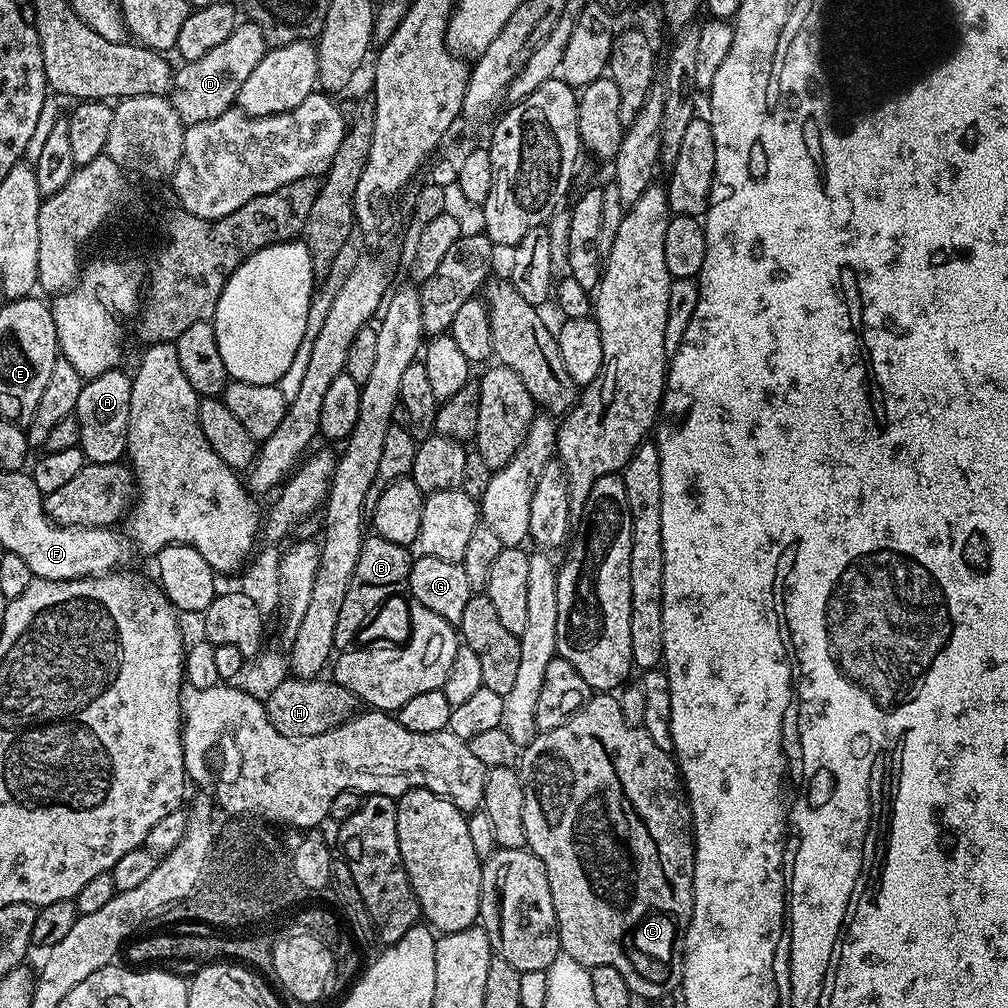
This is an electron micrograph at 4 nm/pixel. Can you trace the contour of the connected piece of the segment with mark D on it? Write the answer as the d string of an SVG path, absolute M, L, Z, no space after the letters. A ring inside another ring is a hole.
M240 22L221 45L214 46L196 61L181 63L181 68L175 69L170 87L172 110L177 118L185 126L210 122L233 107L246 78L250 78L254 66L262 62L265 51L264 35L258 26L251 22Z

